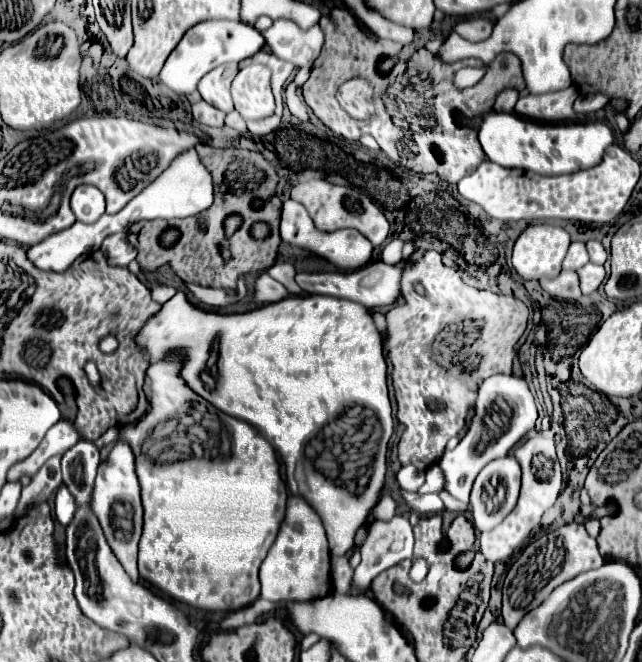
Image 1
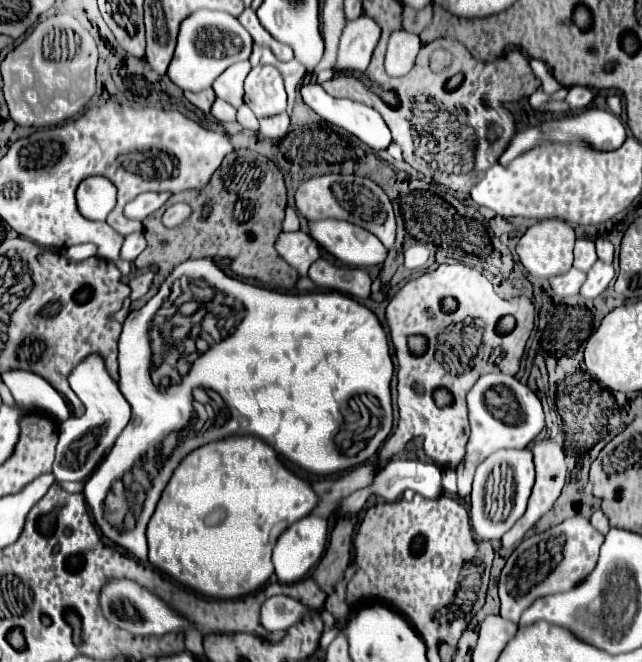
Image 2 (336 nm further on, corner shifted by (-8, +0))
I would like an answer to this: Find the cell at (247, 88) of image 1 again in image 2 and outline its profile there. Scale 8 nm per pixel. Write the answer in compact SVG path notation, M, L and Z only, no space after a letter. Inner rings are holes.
M256 66L250 70L244 80L244 102L258 118L286 112L286 90L274 66Z

